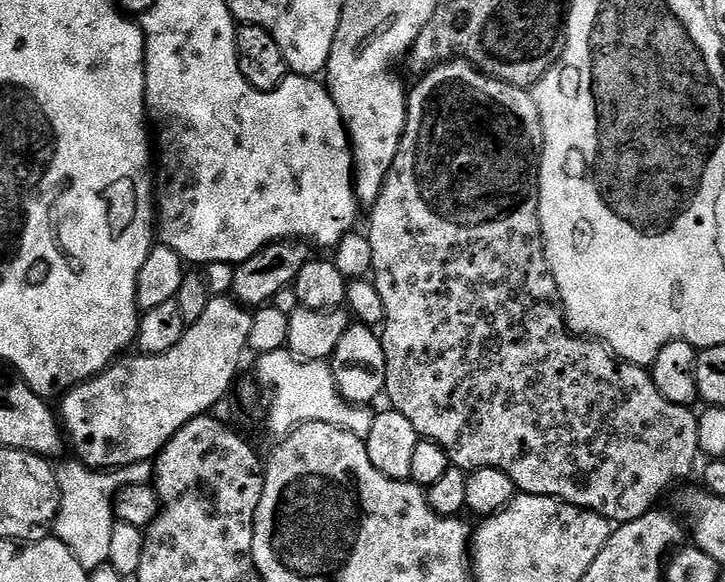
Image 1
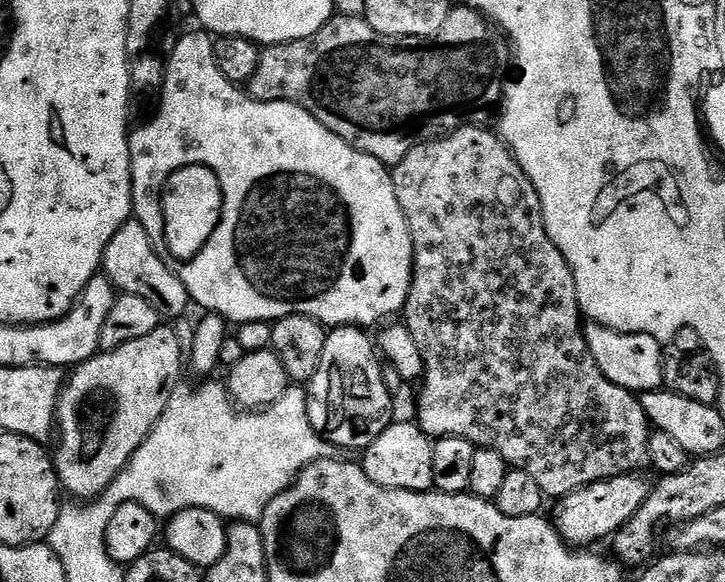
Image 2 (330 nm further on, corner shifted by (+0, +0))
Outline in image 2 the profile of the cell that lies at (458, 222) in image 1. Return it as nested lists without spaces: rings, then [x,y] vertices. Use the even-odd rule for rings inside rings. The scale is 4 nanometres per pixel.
[[[469,126],[459,128],[457,132],[449,132],[438,140],[416,144],[414,150],[410,150],[410,154],[406,154],[406,158],[402,158],[402,162],[391,169],[394,194],[398,194],[402,214],[412,235],[412,285],[402,320],[407,324],[410,334],[414,334],[414,342],[418,342],[418,350],[422,350],[424,363],[424,389],[416,404],[415,419],[420,429],[430,438],[453,436],[468,440],[477,448],[498,450],[498,454],[506,458],[509,469],[517,468],[530,474],[530,478],[542,486],[545,497],[548,498],[559,498],[615,476],[639,473],[640,467],[649,463],[650,435],[648,415],[646,410],[642,410],[640,396],[610,382],[610,378],[598,370],[598,362],[594,362],[594,354],[590,354],[590,346],[584,337],[585,321],[578,302],[578,290],[574,286],[574,274],[562,250],[554,246],[546,230],[538,194],[522,166],[513,158],[511,148],[495,131],[488,131],[492,130],[484,126]]]

